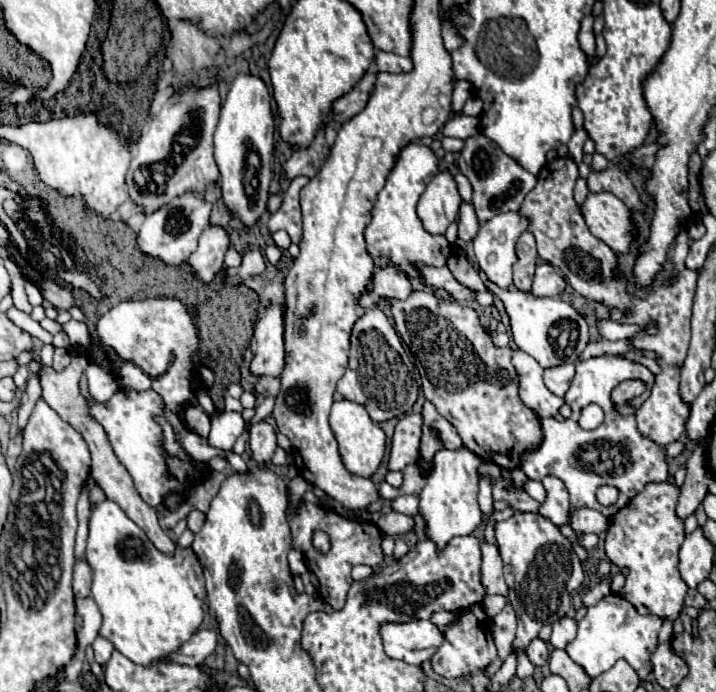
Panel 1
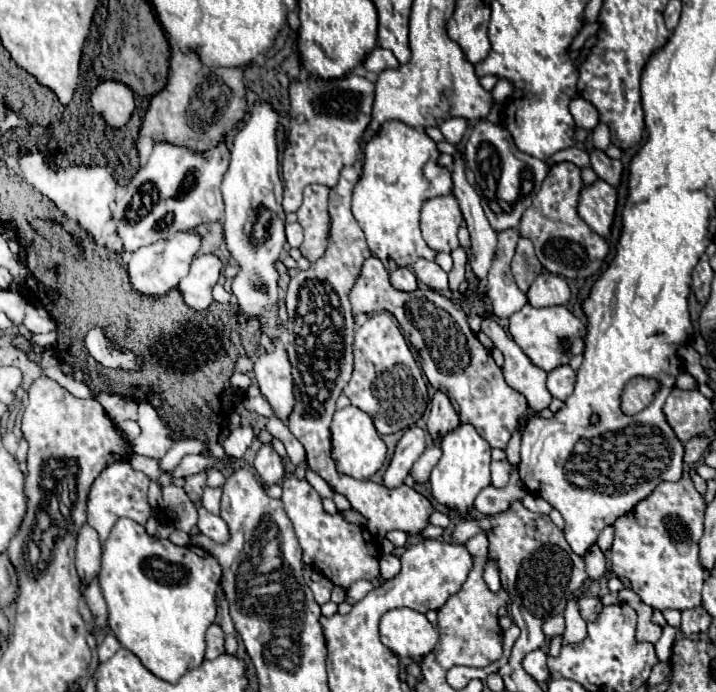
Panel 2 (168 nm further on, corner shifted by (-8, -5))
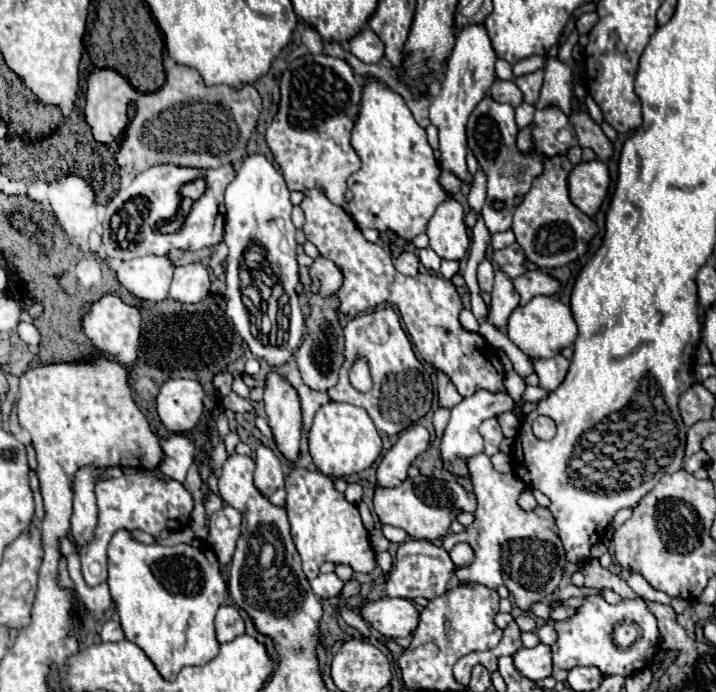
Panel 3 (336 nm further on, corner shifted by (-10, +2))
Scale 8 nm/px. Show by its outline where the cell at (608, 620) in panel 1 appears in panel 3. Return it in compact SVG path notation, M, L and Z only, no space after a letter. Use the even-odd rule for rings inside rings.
M588 596L578 614L566 622L556 622L554 628L558 632L558 640L552 644L552 660L556 668L564 670L574 666L596 666L602 676L630 676L646 668L658 650L656 618L650 614L644 600L638 598L620 600L612 606L600 596ZM618 624L622 625L614 631L614 626Z

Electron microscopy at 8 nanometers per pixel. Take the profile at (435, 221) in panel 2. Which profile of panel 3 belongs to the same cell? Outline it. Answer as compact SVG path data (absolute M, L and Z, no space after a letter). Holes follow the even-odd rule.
M448 198L444 204L440 204L428 222L426 234L430 238L430 248L440 258L460 260L470 246L460 202Z

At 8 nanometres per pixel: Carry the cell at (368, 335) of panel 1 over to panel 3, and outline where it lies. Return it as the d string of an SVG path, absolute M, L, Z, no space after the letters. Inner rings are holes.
M392 308L360 314L344 326L344 336L346 336L344 352L346 362L340 370L338 384L328 390L328 396L336 402L348 402L364 408L372 418L374 426L378 428L378 432L386 432L388 436L394 436L404 428L416 424L430 410L432 386L430 382L424 380L424 366L412 352L412 344L400 326L398 314ZM356 356L364 356L368 360L370 376L374 382L368 392L352 388L348 380L348 368L352 368L352 360L356 360Z

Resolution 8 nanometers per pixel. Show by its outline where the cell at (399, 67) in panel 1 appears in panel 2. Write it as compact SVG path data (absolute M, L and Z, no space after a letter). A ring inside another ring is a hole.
M374 47L366 57L364 57L364 63L362 63L368 71L374 71L374 73L382 73L384 69L390 69L390 67L398 67L398 61L394 59L394 55L388 51L388 49L382 49L382 47Z

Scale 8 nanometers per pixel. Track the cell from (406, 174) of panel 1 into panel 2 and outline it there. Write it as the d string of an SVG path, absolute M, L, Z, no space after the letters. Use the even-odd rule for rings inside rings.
M396 119L382 123L376 135L366 139L362 147L362 159L364 159L362 175L352 191L352 215L362 227L372 255L376 255L378 259L390 257L398 267L410 267L420 257L434 259L436 251L430 251L430 247L426 245L420 233L420 209L424 201L452 193L450 171L446 167L436 165L438 155L440 153L436 149L436 143L426 133L416 131L414 127Z

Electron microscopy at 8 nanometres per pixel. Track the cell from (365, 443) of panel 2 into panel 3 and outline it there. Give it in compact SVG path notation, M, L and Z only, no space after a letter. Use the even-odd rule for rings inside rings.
M330 402L326 406L320 406L320 410L316 412L312 428L308 432L308 446L314 458L314 464L322 474L344 478L370 468L374 460L380 456L382 440L364 408Z

